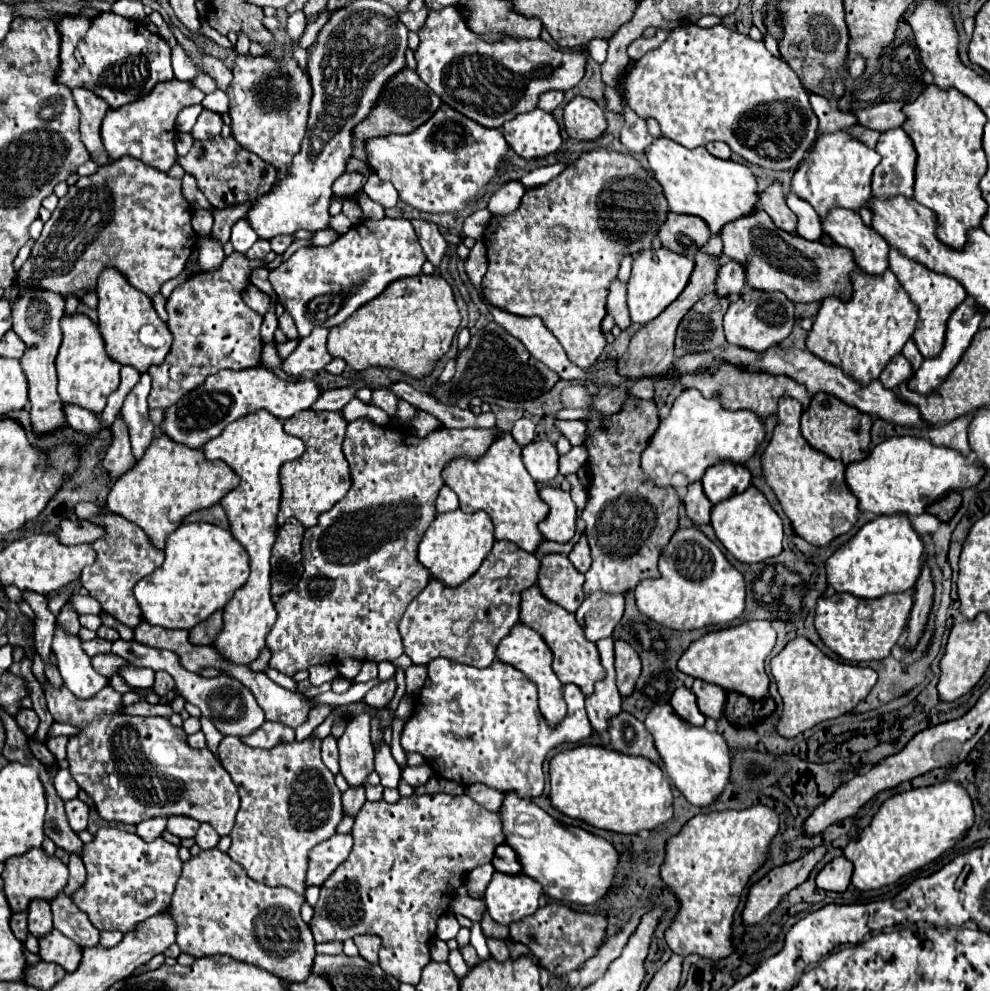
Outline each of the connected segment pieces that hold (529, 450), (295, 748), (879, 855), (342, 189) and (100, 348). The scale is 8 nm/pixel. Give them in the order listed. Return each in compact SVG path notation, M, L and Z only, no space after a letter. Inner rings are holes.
M532 441L522 449L522 461L528 473L542 483L550 483L558 475L558 451L550 441Z
M200 717L202 723L202 733L206 735L208 749L218 753L222 767L230 773L232 781L238 787L240 793L240 811L236 815L236 825L230 833L232 837L232 847L228 849L228 855L238 861L244 871L258 883L264 883L268 887L288 887L296 891L298 895L306 893L306 871L308 871L308 853L328 837L336 833L336 827L340 819L344 817L342 809L342 793L338 791L334 783L334 775L330 769L324 765L320 757L320 739L310 735L302 741L292 741L284 745L276 745L272 749L256 749L246 743L242 743L236 737L224 737L214 729L214 725Z
M942 781L902 791L886 799L858 839L846 845L844 857L854 865L852 883L860 891L880 889L924 867L956 845L974 823L972 799L962 783Z
M344 173L342 177L338 177L334 183L332 183L332 191L336 197L348 197L348 195L354 195L358 189L362 189L366 183L366 177L360 175L360 173Z
M74 313L64 315L60 321L62 327L62 345L56 357L56 373L58 373L58 395L64 403L76 403L92 413L100 413L106 405L110 393L114 393L120 385L120 367L114 359L108 357L100 327L88 319L86 315Z

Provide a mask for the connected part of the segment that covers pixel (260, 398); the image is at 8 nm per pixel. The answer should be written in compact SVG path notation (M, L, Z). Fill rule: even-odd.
M264 365L240 371L222 369L220 373L208 377L200 389L194 389L192 393L184 395L176 405L166 409L164 411L166 419L160 431L178 443L200 449L206 441L220 435L228 423L236 421L242 415L266 409L278 419L288 419L298 411L310 409L310 405L316 403L318 397L320 397L320 385L314 379L284 381Z

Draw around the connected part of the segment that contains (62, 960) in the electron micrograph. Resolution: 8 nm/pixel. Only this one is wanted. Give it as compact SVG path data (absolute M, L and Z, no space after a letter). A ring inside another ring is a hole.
M52 929L52 933L44 935L38 939L40 941L40 959L42 961L52 961L62 965L68 973L76 971L82 959L82 947Z

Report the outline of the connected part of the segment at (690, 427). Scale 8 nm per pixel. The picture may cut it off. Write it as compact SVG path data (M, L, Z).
M684 389L676 397L668 417L660 421L648 447L644 449L642 471L658 487L674 487L674 489L688 487L688 493L684 497L684 509L688 519L692 519L696 525L708 525L712 503L704 495L700 483L706 469L722 461L746 463L754 455L762 439L764 439L764 427L762 419L756 413L728 411L720 405L720 401L702 397L698 389Z

